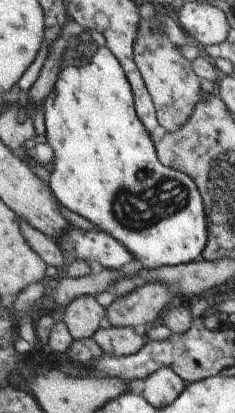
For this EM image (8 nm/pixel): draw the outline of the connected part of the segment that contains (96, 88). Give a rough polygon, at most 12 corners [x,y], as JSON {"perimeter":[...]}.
{"perimeter":[[106,45],[43,102],[52,192],[144,269],[208,248]]}

